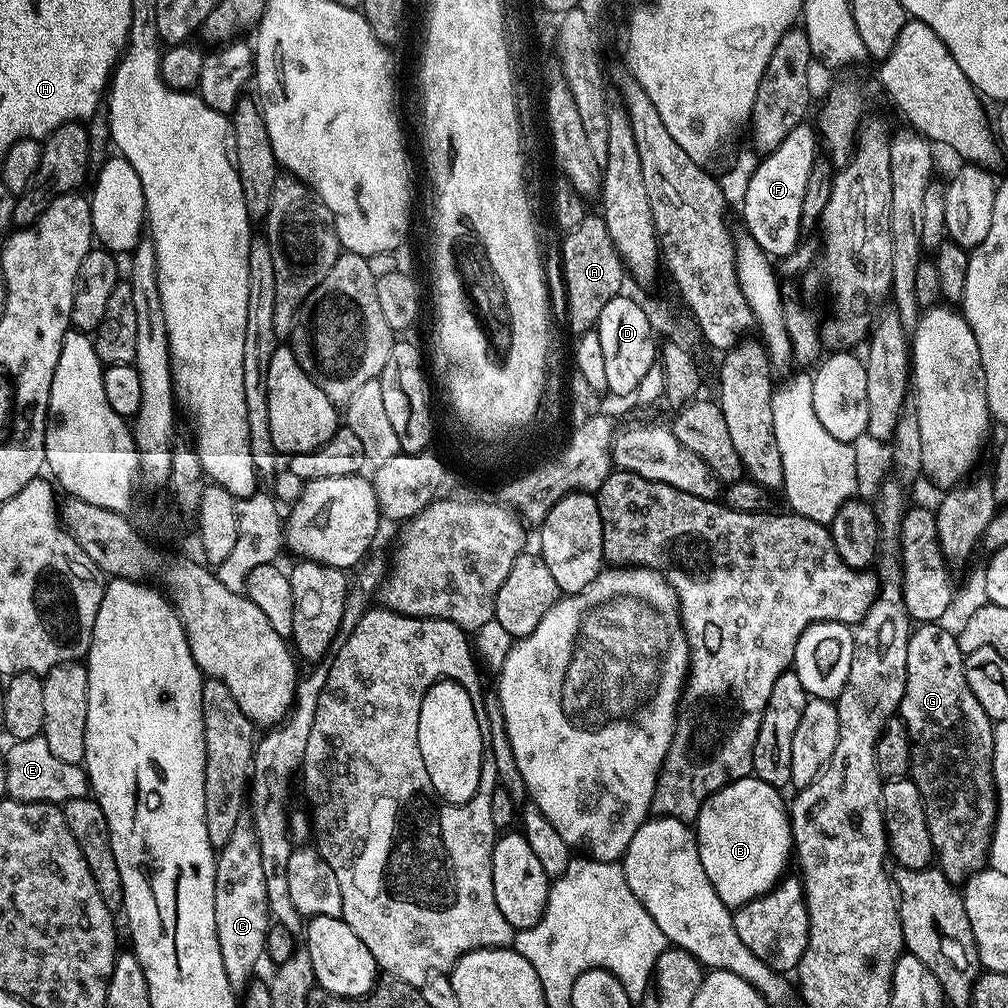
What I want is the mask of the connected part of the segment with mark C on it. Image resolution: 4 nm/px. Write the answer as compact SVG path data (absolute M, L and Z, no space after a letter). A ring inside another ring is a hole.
M242 822L234 826L230 842L219 849L216 857L214 922L218 950L222 950L222 966L226 966L226 978L234 993L243 993L257 975L256 963L265 959L266 934L270 927L266 878L262 874L262 850L251 823Z

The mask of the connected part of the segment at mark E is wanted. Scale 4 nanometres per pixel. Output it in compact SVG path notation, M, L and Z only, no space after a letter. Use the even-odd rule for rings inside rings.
M43 735L29 740L17 740L6 753L6 786L8 796L28 806L54 804L63 806L67 800L89 795L88 773L79 764L61 762L54 758L50 746L46 746Z

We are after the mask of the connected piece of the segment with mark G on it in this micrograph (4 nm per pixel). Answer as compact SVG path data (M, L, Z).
M924 622L911 629L906 646L906 686L900 699L898 715L904 728L908 732L908 763L910 765L910 779L916 783L920 796L924 799L924 813L926 814L926 826L930 830L930 842L934 853L935 863L940 872L950 883L957 886L963 885L964 881L974 872L988 864L988 848L991 846L992 831L996 827L996 782L992 773L992 751L994 750L994 734L992 733L993 720L982 710L978 698L974 698L974 690L970 690L970 682L966 682L964 673L964 657L966 655L963 648L958 646L956 641L957 633L947 632L940 622Z

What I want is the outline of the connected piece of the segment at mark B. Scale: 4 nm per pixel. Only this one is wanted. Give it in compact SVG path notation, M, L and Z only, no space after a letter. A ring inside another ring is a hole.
M754 774L743 776L740 780L736 780L732 784L727 784L725 788L719 788L715 794L708 797L704 801L704 805L700 807L700 812L694 821L694 831L696 834L696 845L698 846L698 858L702 858L702 870L706 870L706 878L710 878L710 886L714 886L714 890L718 890L718 898L722 898L722 902L727 908L733 910L741 908L743 904L748 904L751 900L757 900L759 896L764 895L769 888L773 887L785 875L784 867L788 864L788 856L793 855L794 845L792 842L792 821L790 819L789 809L786 807L786 800L782 797L781 789L770 786L766 782L762 782Z

